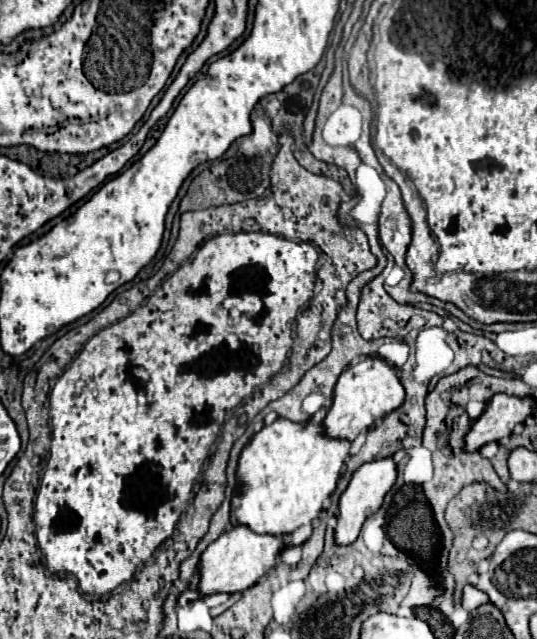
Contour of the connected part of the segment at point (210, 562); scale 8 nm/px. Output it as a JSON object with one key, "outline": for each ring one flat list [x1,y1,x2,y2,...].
{"outline":[[233,526,231,530,223,532,213,544,205,548,199,562,199,582,193,586,197,596,213,596,215,592,243,592,257,582,267,570,271,570,277,562,281,548,287,546,287,536,269,536,269,534,255,534,247,526]]}

